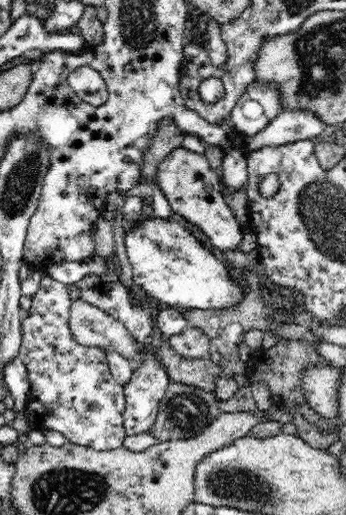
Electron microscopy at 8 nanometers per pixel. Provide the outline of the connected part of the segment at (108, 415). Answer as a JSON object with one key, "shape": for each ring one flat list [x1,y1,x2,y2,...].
{"shape":[[43,274,40,288,32,298,28,316,21,319,22,346,18,357,27,368,31,384,31,391,24,408,25,415,31,430,42,431,49,428,61,432,74,444,94,450,111,451,122,447,127,435,123,423,123,412,126,408,125,390,122,384,114,380,104,351,76,343,69,324,71,302,67,285,54,280,48,274]]}

